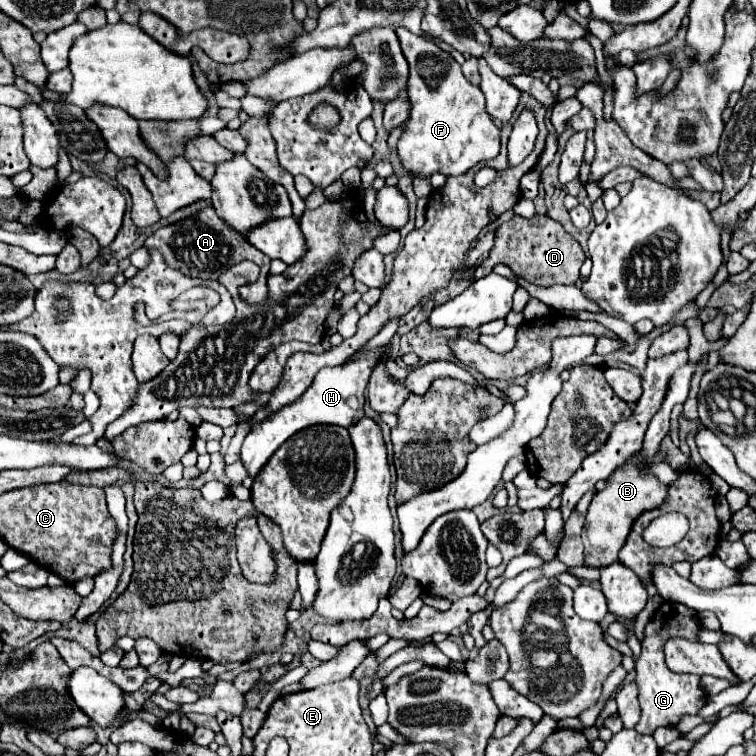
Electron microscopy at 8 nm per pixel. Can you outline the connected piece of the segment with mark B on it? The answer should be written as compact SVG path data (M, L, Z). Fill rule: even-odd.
M649 464L645 466L629 466L629 470L617 468L607 480L607 486L597 492L591 500L591 506L587 510L585 530L581 534L585 544L585 566L589 568L601 568L609 566L617 560L617 554L621 546L625 544L625 538L629 536L629 530L635 522L635 518L641 516L645 510L655 510L665 502L667 498L667 484L661 484L653 474L647 472Z

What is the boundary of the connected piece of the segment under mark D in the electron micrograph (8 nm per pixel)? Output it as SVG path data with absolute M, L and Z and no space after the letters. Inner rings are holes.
M513 216L509 222L503 222L497 228L495 244L489 252L489 258L475 268L475 278L487 276L497 262L511 266L511 270L529 283L537 286L573 286L580 277L581 264L585 262L583 248L575 238L571 238L563 226L549 216L535 216L531 220Z

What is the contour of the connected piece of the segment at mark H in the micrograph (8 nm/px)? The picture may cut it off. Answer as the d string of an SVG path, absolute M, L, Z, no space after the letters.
M391 342L377 346L369 352L359 352L357 358L353 358L341 366L323 368L315 376L315 380L307 388L307 392L301 398L297 398L297 402L283 406L281 410L269 414L269 418L263 418L261 422L257 422L257 426L251 426L251 432L247 434L243 448L241 448L241 460L243 460L245 468L249 470L249 476L255 478L259 474L259 470L267 464L267 460L273 456L273 452L295 432L309 428L313 424L333 424L333 426L347 428L353 422L357 422L363 416L363 404L365 404L363 394L365 394L365 386L369 382L369 376L371 376L373 368L381 362L387 362L389 356L391 356Z

